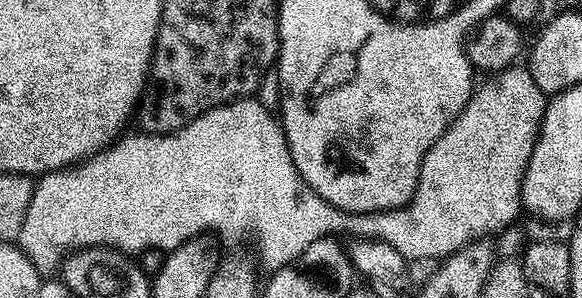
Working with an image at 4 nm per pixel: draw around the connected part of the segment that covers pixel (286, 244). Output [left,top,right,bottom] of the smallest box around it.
[17,67,548,279]

